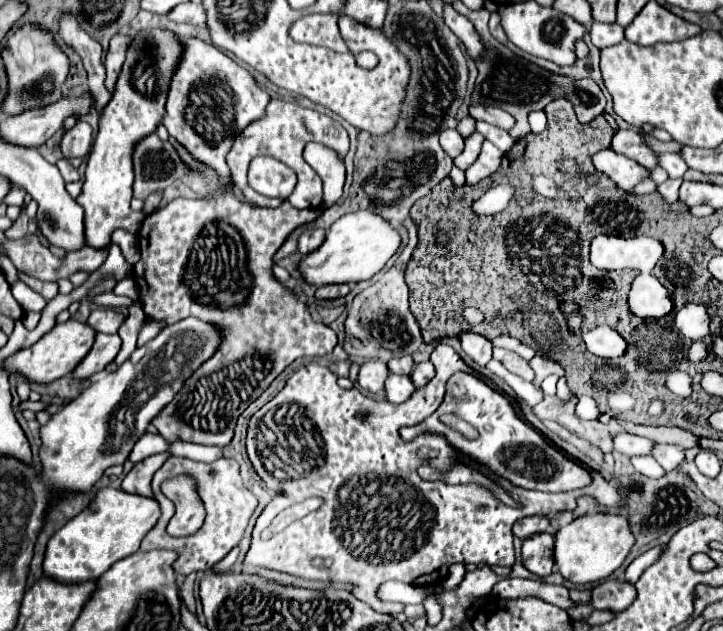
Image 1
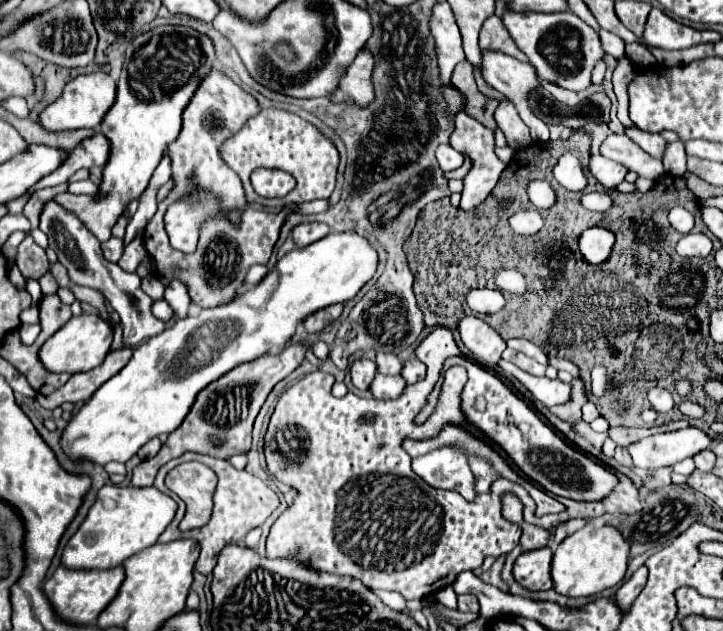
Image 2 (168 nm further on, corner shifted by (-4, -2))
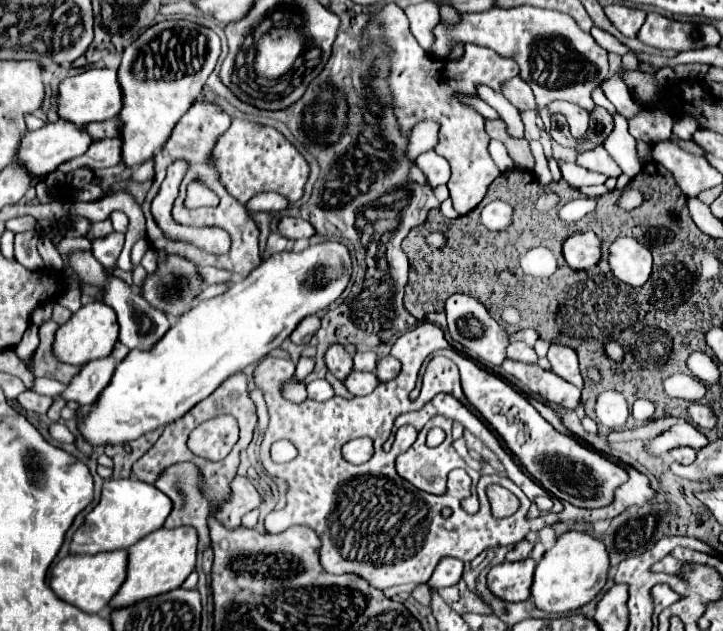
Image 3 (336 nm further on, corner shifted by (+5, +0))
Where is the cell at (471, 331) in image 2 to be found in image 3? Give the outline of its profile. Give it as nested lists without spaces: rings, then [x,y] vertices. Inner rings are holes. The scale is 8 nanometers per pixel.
[[[452,295],[446,301],[446,317],[448,317],[448,331],[450,337],[466,347],[466,353],[472,361],[480,363],[486,369],[496,369],[506,359],[506,347],[508,347],[508,333],[504,327],[490,317],[486,307],[476,301],[470,295]]]

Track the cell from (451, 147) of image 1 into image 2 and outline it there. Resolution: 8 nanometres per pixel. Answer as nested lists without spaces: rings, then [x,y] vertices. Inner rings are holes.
[[[439,145],[437,151],[435,151],[435,157],[437,157],[437,163],[443,171],[453,171],[453,169],[459,169],[463,165],[463,157],[461,153],[457,153],[455,149],[449,149],[449,145]]]

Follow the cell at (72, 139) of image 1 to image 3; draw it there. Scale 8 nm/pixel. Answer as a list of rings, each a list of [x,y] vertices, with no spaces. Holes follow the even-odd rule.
[[[102,139],[92,141],[92,147],[76,159],[70,159],[68,163],[60,165],[62,173],[72,173],[78,167],[90,167],[90,169],[104,169],[120,163],[120,139]]]

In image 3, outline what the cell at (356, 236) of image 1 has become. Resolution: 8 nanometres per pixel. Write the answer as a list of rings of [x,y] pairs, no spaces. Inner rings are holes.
[[[322,241],[308,245],[302,251],[282,251],[264,259],[248,277],[238,279],[226,293],[200,301],[188,313],[176,317],[178,321],[166,331],[166,335],[148,351],[132,349],[116,367],[110,383],[102,389],[90,413],[78,419],[78,431],[92,447],[126,445],[148,431],[168,425],[190,411],[198,401],[206,399],[224,379],[242,371],[250,363],[264,359],[272,349],[296,329],[296,325],[308,317],[324,311],[332,305],[348,287],[352,277],[352,257],[344,243]]]

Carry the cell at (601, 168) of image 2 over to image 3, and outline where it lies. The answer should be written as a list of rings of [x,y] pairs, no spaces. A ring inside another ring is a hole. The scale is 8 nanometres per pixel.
[[[562,163],[560,165],[562,177],[574,185],[574,187],[584,187],[584,185],[600,185],[606,183],[606,175],[600,175],[598,171],[590,171],[586,167],[580,167],[578,163]]]

